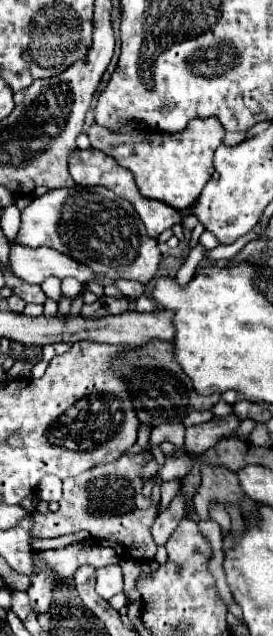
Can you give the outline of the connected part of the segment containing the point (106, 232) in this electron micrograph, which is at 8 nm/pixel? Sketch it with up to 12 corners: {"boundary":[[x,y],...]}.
{"boundary":[[106,187],[52,189],[18,243],[148,283],[158,241]]}

